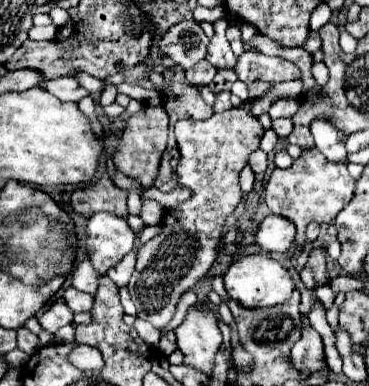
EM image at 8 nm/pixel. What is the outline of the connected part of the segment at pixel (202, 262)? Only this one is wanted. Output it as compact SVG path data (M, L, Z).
M232 107L206 121L182 119L176 123L174 133L182 153L178 179L180 185L192 189L192 199L166 213L164 231L138 249L136 269L128 283L138 317L150 321L158 329L164 329L174 317L178 297L192 289L212 267L226 217L236 209L244 195L238 175L248 163L250 153L260 147L264 127L260 129L260 121L250 111Z

